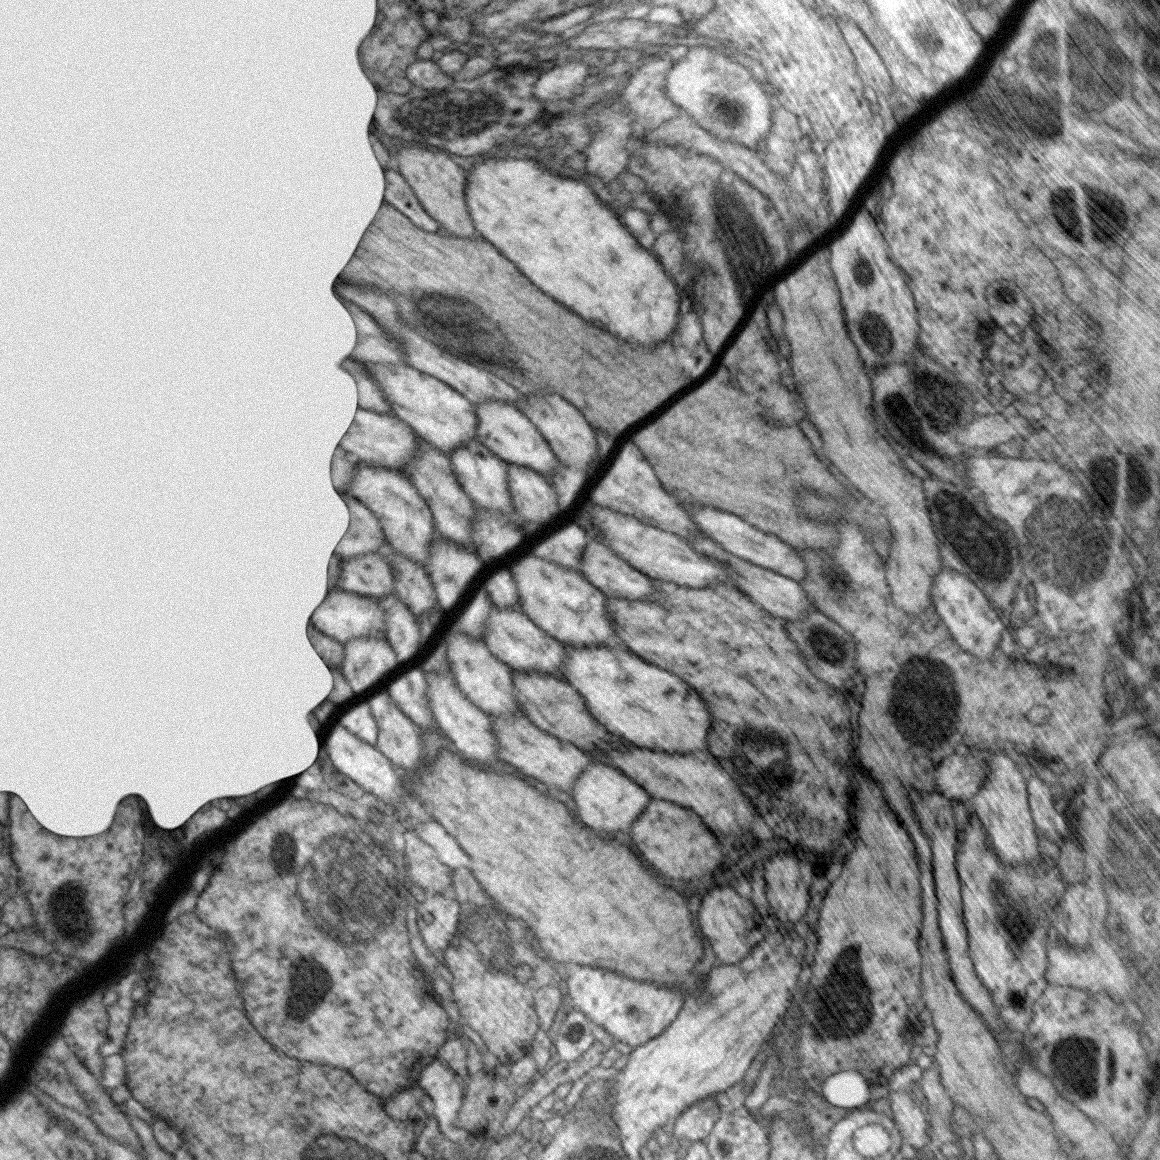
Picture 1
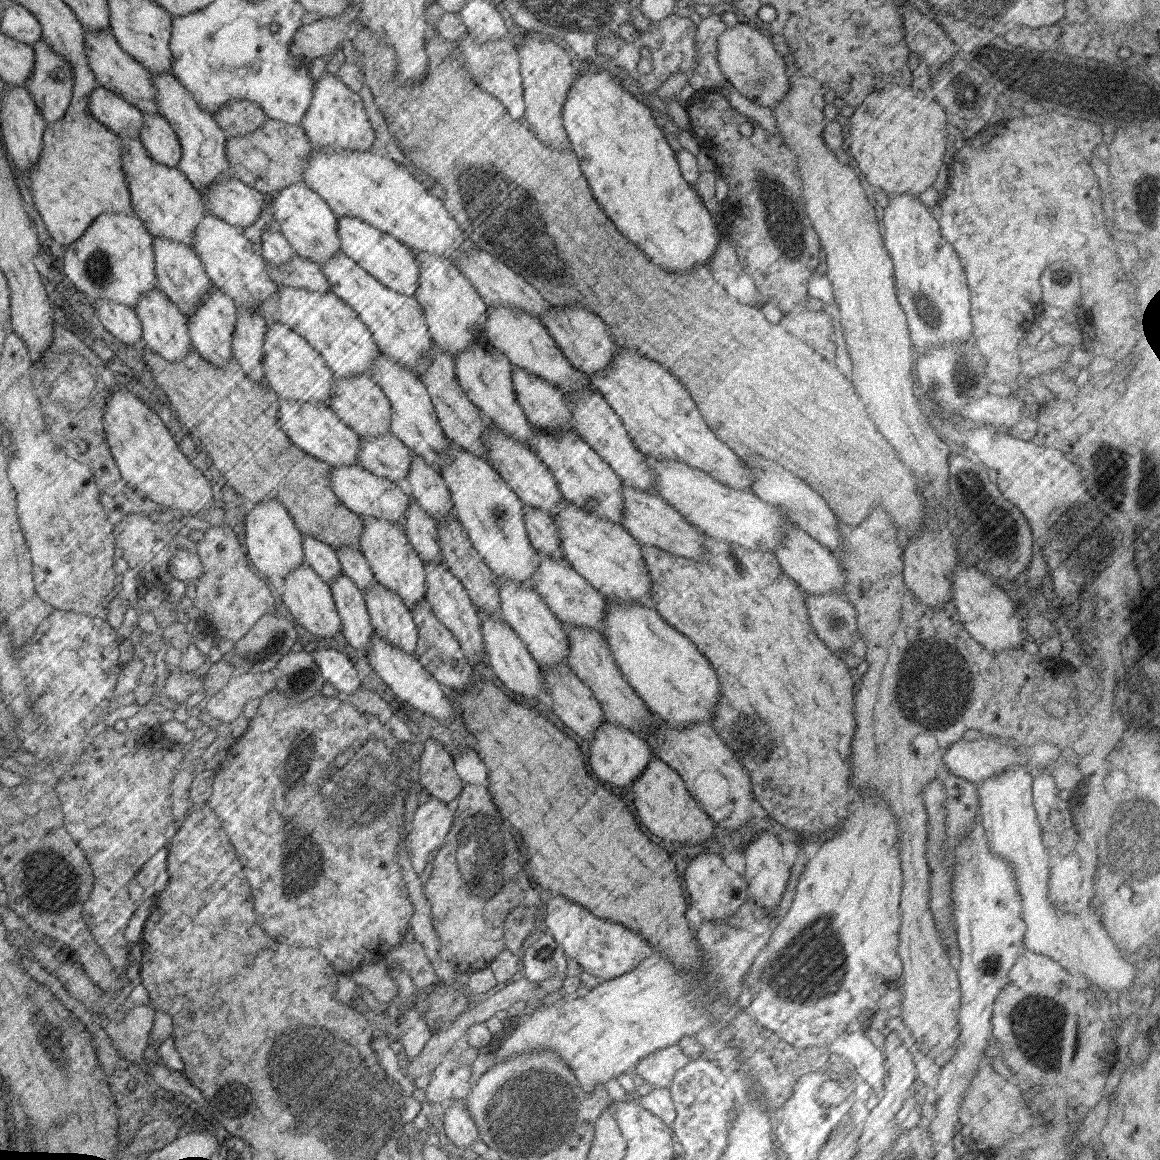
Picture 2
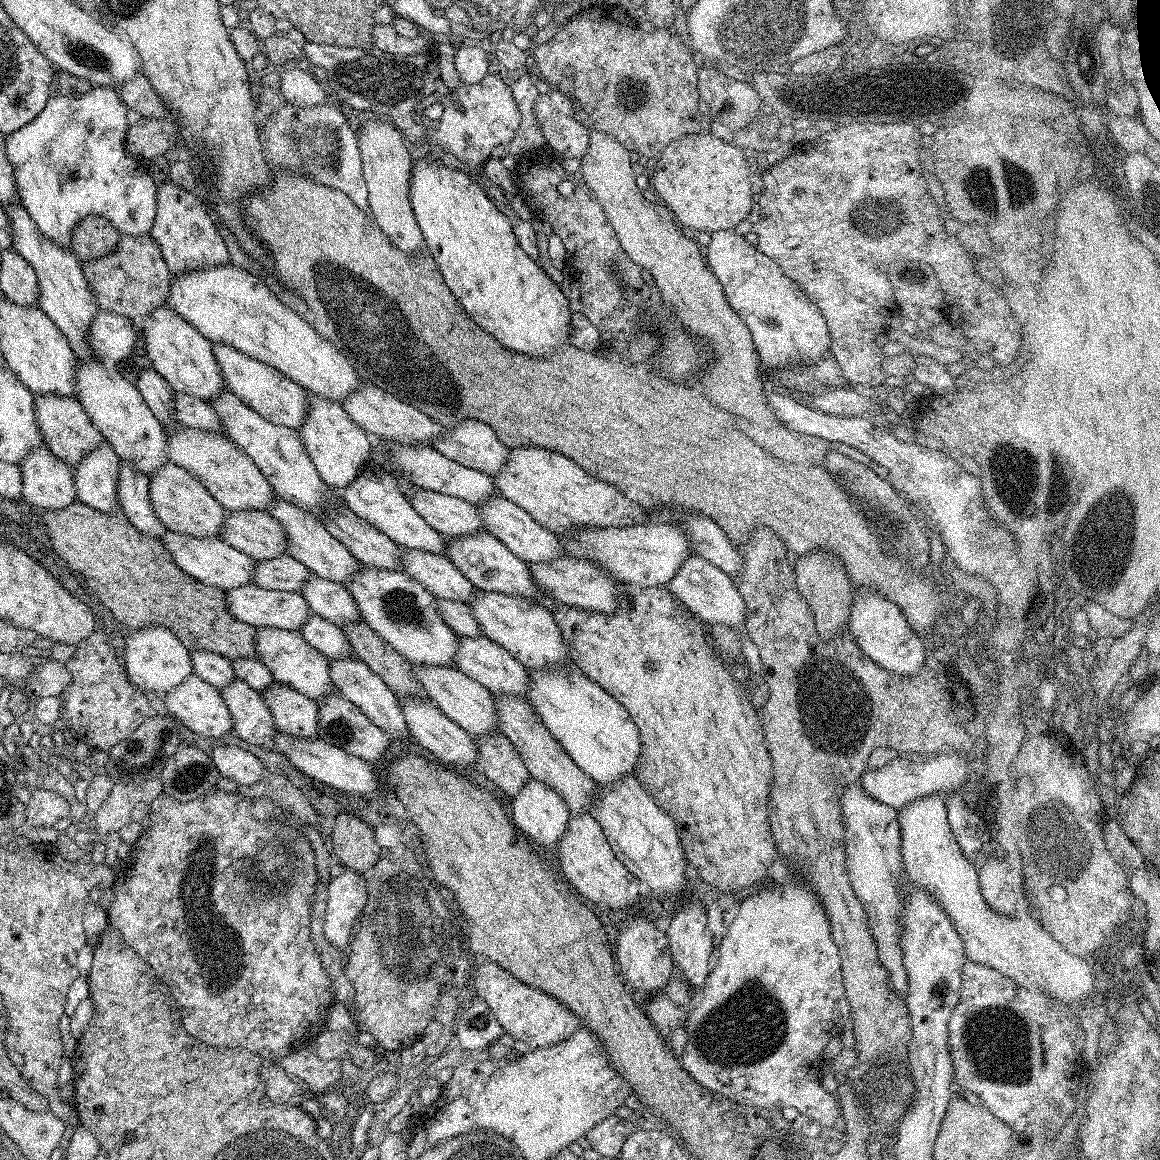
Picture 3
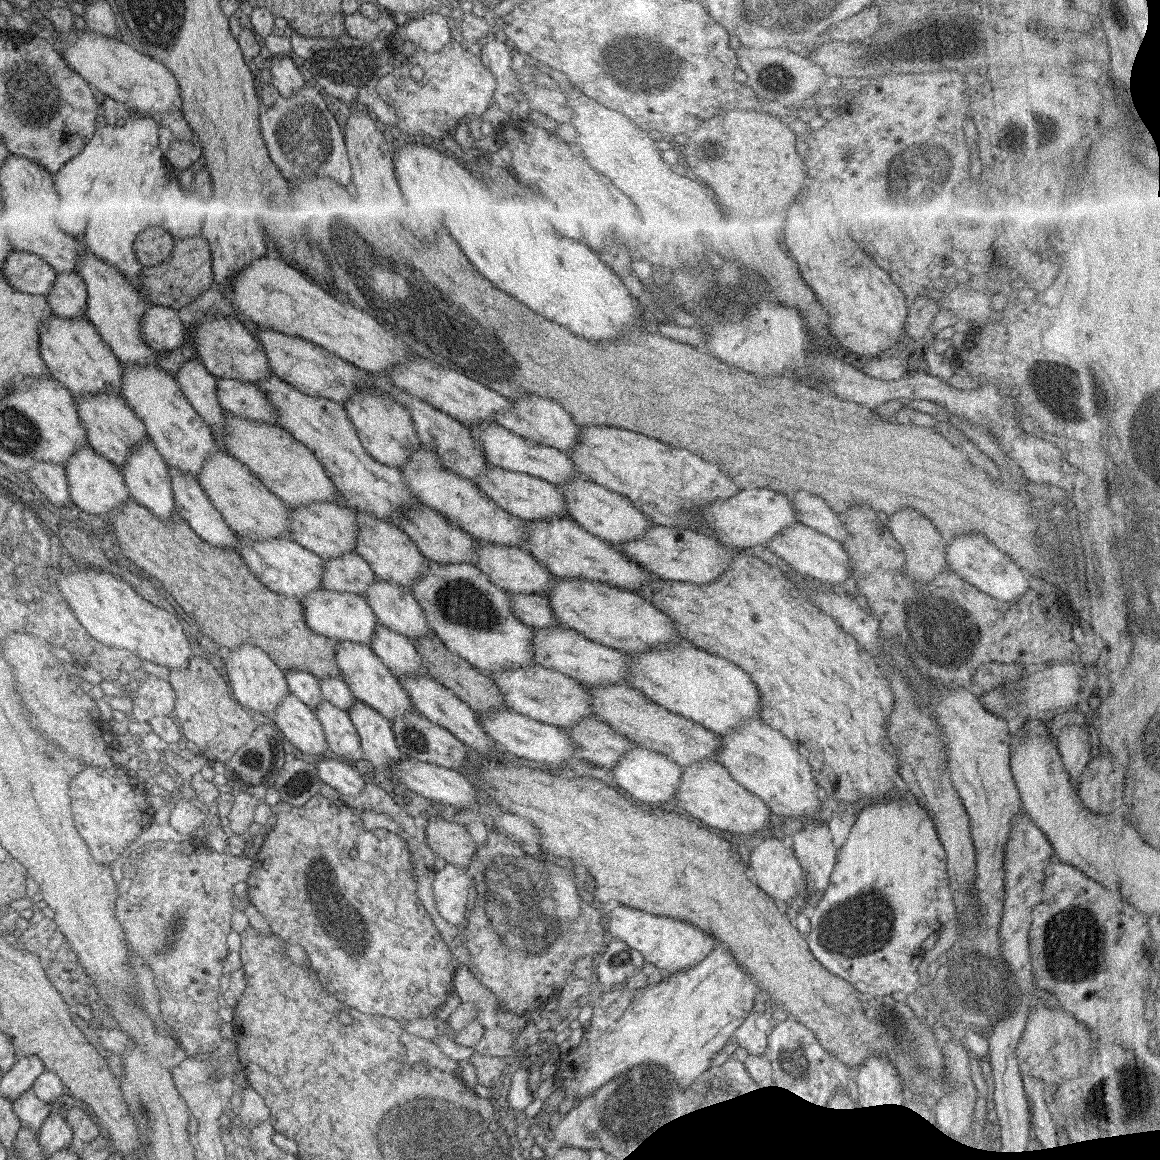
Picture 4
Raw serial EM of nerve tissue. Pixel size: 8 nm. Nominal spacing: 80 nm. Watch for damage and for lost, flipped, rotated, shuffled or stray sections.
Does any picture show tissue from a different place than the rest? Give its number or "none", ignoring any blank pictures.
none

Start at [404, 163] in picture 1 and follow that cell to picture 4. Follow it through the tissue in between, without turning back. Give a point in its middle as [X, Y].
[371, 161]

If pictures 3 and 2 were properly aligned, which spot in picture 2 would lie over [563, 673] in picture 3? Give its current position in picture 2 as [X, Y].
[654, 627]

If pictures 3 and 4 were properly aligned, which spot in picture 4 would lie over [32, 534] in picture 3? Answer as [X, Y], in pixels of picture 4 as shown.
[89, 537]

